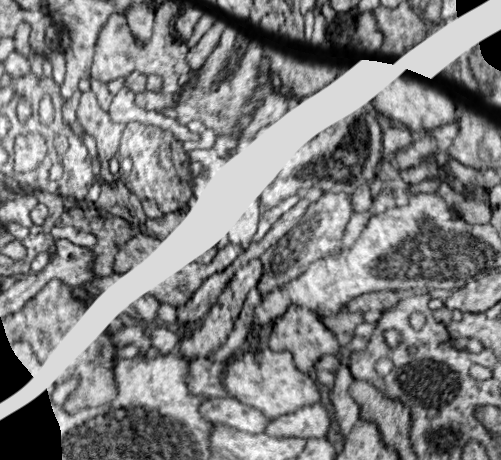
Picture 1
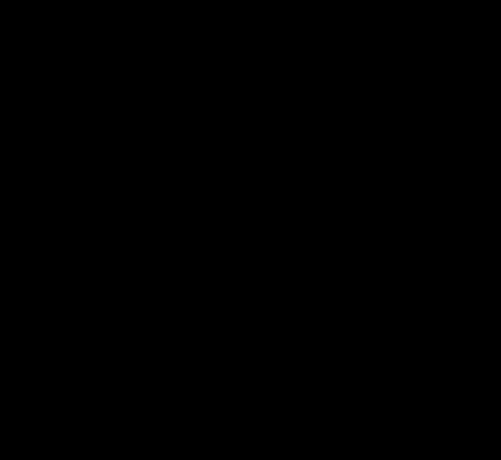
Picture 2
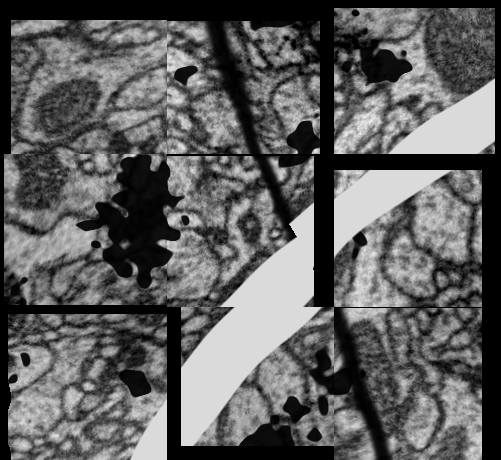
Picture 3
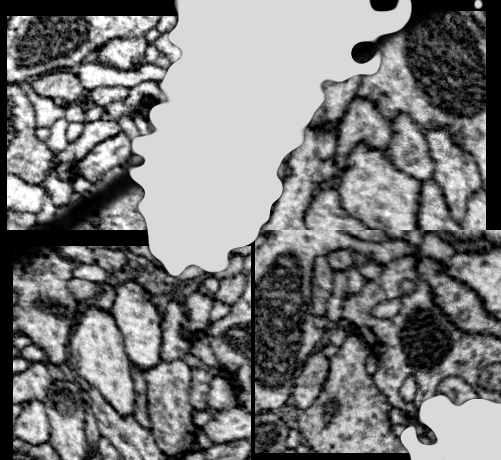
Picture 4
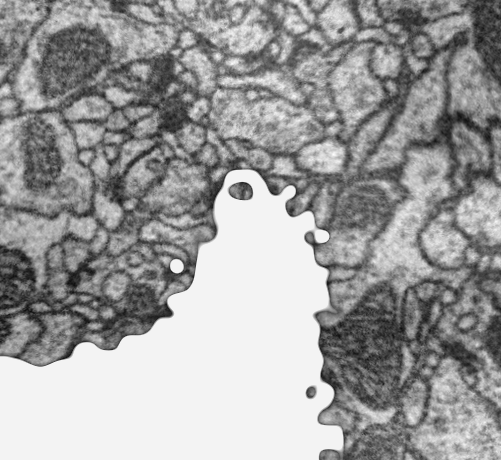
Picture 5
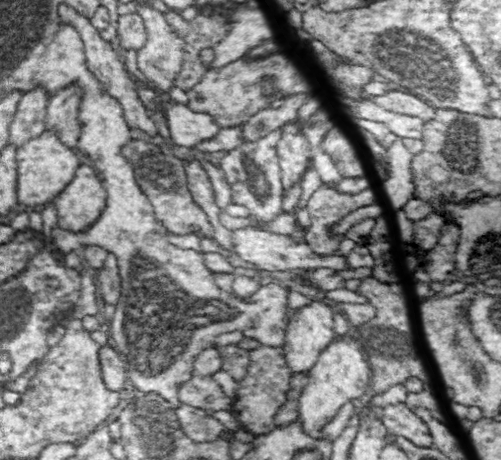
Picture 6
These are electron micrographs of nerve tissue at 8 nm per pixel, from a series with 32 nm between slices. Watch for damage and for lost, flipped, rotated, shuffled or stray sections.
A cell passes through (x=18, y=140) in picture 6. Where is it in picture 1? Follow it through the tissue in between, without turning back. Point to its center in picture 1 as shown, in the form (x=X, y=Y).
(x=230, y=412)

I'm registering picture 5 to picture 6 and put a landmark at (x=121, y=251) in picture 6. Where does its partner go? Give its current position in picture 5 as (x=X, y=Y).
(x=401, y=287)

